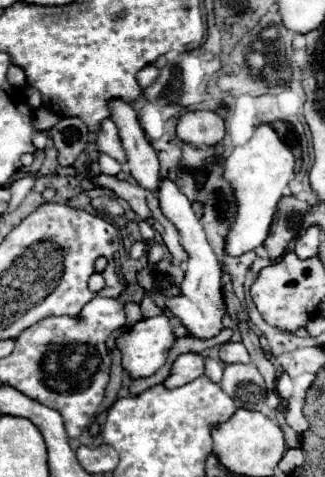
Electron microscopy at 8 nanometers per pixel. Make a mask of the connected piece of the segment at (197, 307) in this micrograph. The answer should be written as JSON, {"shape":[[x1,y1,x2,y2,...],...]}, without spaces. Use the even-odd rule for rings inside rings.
{"shape":[[163,178,159,182,159,190,157,190,157,200,161,204,161,212,165,214,167,220,171,220,175,224,175,228,181,234,181,244,183,248,189,252,189,260,187,260,184,281,181,283,181,296,175,298,167,298,165,306,177,316,181,318,181,322,189,328,191,336,203,336,203,338,211,338,215,334,219,334,219,330,223,328,221,318,225,314,225,302,221,298,221,268,219,268,219,260,213,252,213,248,209,246,207,238,205,238,205,230,199,222,199,218,195,216,191,202,187,200,187,196,177,188,177,184,169,178]]}

